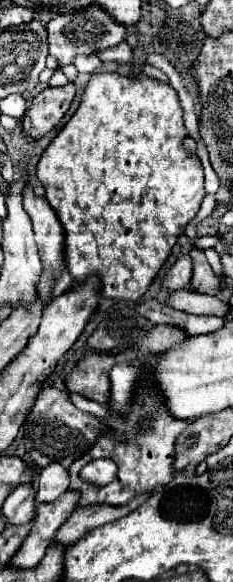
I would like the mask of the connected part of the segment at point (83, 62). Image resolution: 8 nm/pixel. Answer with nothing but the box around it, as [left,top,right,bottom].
[73,55,101,73]

